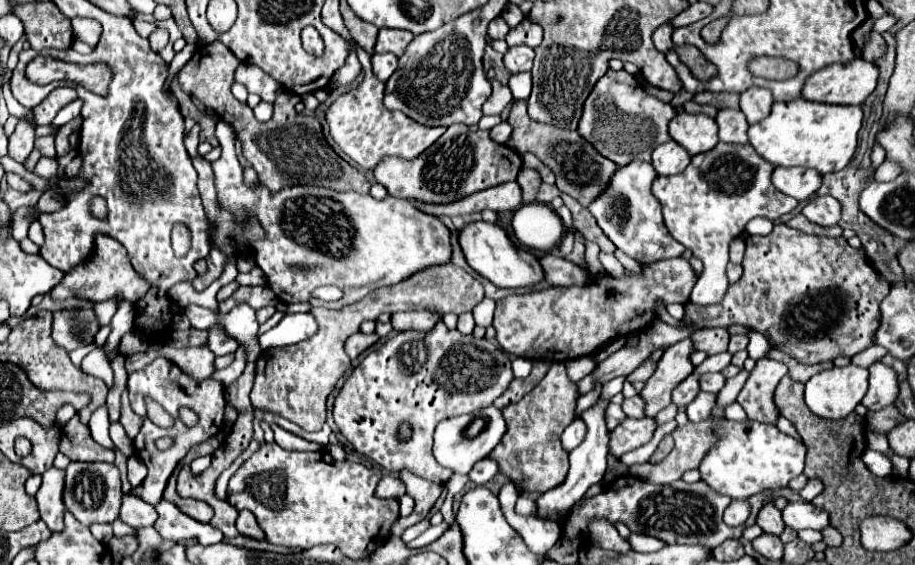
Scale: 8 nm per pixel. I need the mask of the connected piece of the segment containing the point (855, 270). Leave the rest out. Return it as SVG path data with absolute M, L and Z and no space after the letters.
M775 224L773 232L767 234L767 236L749 236L745 238L747 242L747 250L745 250L745 258L743 258L743 276L739 282L731 284L723 302L721 304L715 304L715 306L707 306L707 308L699 308L699 306L691 306L691 302L685 306L685 322L691 322L693 328L715 328L715 326L731 326L731 324L741 324L741 326L747 326L747 328L753 328L761 334L767 336L769 344L779 348L781 352L789 354L791 358L795 358L797 362L801 364L819 364L823 360L835 360L837 356L855 356L857 352L863 352L865 348L873 346L873 336L875 336L875 330L879 328L881 324L881 310L879 310L879 302L889 294L889 286L885 282L879 280L875 268L869 264L867 256L863 254L863 250L855 250L851 248L843 238L821 238L821 236L809 236L809 234L803 234L799 230L793 230L793 228L787 228L785 224Z

